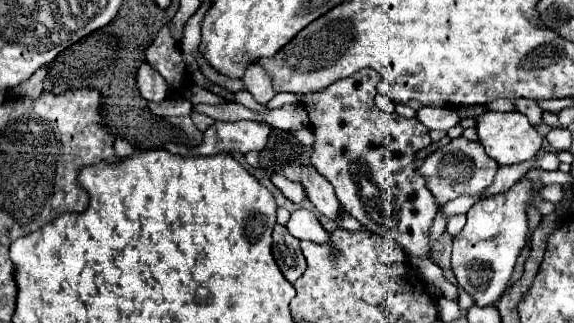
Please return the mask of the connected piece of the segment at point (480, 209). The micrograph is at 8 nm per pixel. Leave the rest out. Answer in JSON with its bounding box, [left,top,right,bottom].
[451,178,533,306]

